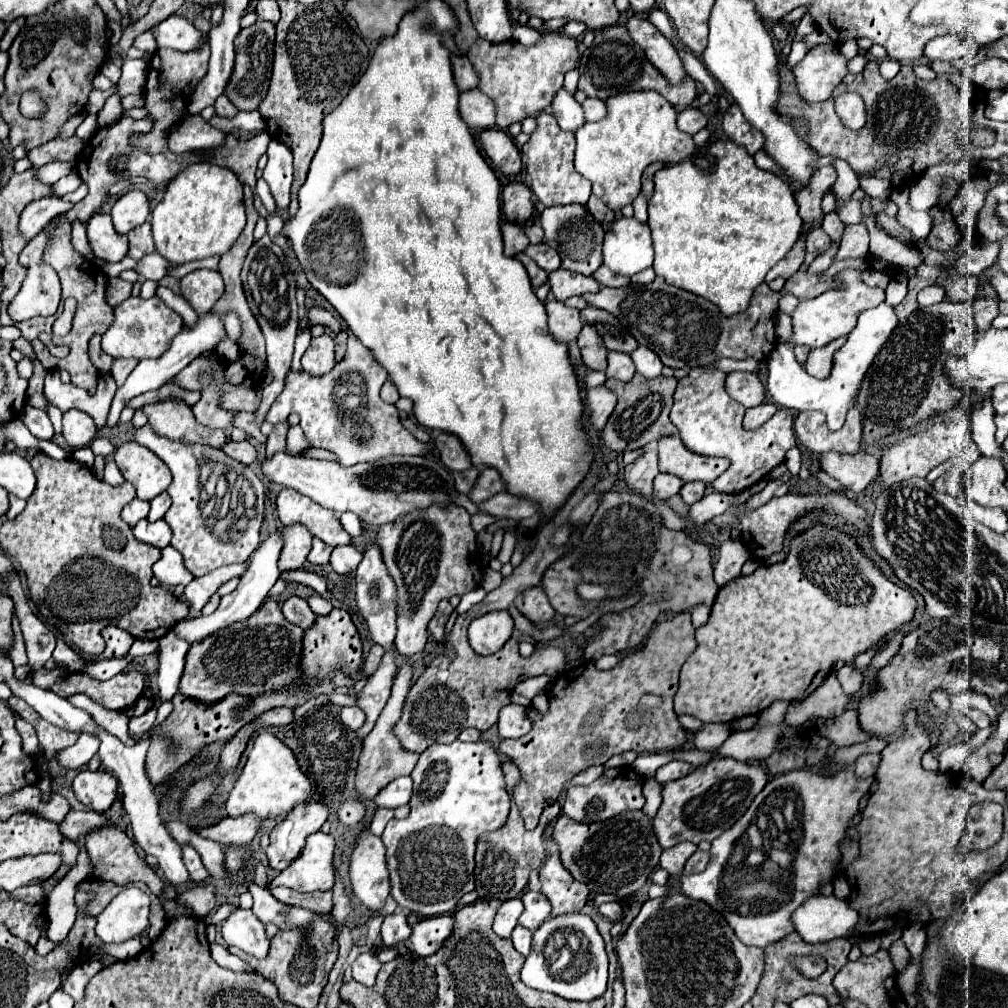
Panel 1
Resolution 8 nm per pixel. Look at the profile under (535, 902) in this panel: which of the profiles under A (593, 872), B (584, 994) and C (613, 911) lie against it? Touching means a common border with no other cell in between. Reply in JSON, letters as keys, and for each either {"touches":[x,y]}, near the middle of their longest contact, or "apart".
{"A":"apart","B":{"touches":[542,923]},"C":"apart"}

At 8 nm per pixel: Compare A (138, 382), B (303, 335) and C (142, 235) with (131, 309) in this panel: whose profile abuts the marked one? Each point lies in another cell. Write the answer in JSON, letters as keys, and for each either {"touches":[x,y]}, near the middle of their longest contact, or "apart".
{"A":{"touches":[166,348]},"B":"apart","C":"apart"}

